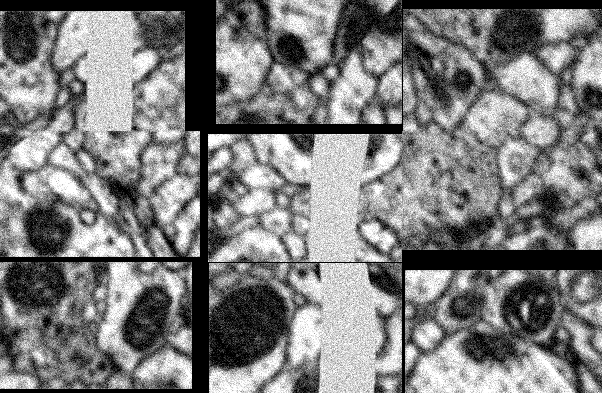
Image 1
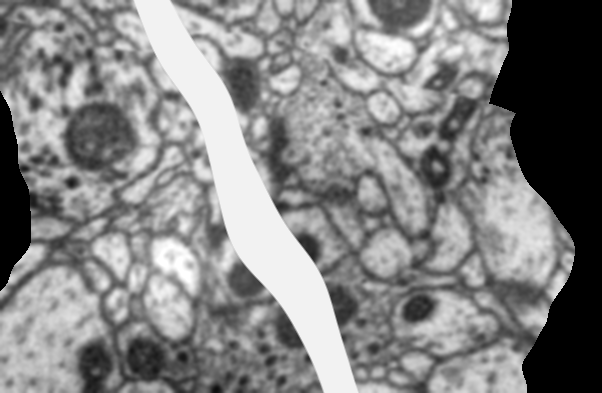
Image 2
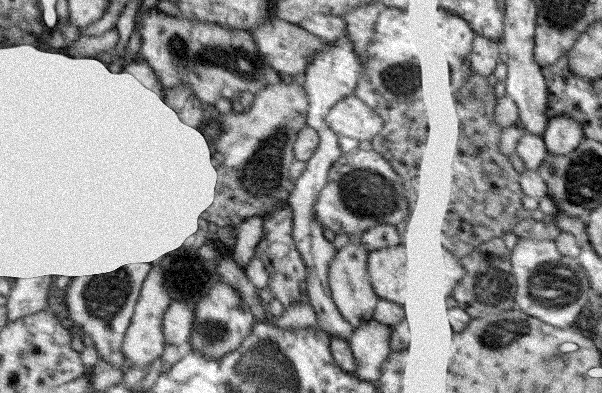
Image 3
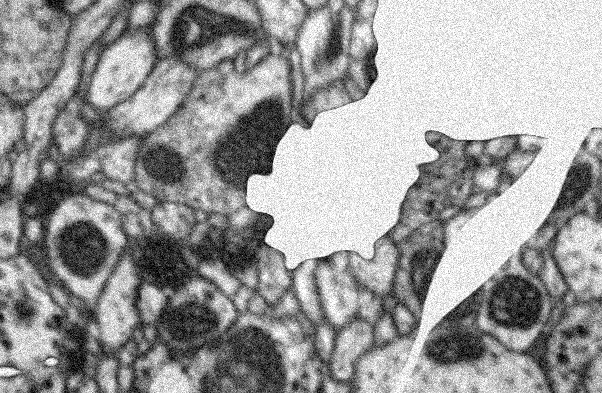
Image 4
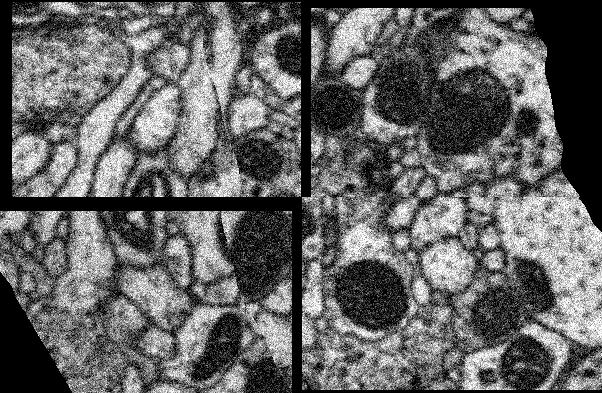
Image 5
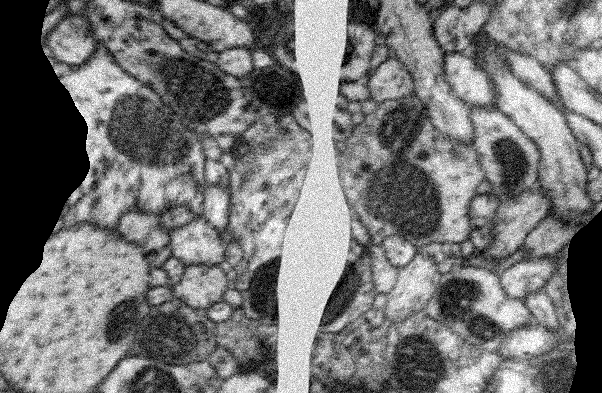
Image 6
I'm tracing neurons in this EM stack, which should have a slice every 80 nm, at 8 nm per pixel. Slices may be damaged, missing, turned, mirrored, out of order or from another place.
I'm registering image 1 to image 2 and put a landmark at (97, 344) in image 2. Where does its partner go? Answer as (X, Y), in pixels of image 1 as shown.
(454, 345)

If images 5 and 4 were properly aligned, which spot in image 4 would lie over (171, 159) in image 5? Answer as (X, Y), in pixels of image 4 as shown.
(157, 71)

